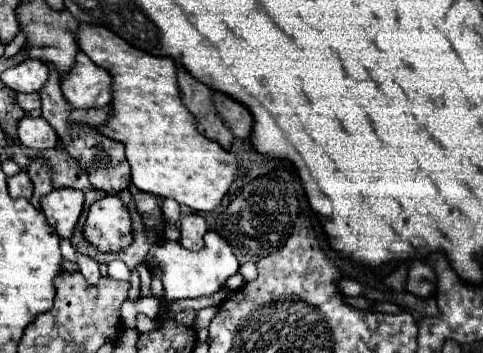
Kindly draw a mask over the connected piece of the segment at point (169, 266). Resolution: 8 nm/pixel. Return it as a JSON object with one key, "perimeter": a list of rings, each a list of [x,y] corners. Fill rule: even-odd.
{"perimeter":[[[215,230],[207,231],[207,234],[205,234],[205,248],[199,250],[199,252],[189,252],[179,242],[169,242],[169,240],[157,242],[149,250],[149,262],[151,264],[161,264],[161,268],[165,270],[163,288],[165,288],[165,298],[167,300],[213,296],[221,288],[225,288],[227,278],[233,276],[239,268],[239,262],[233,254],[233,248]]]}

